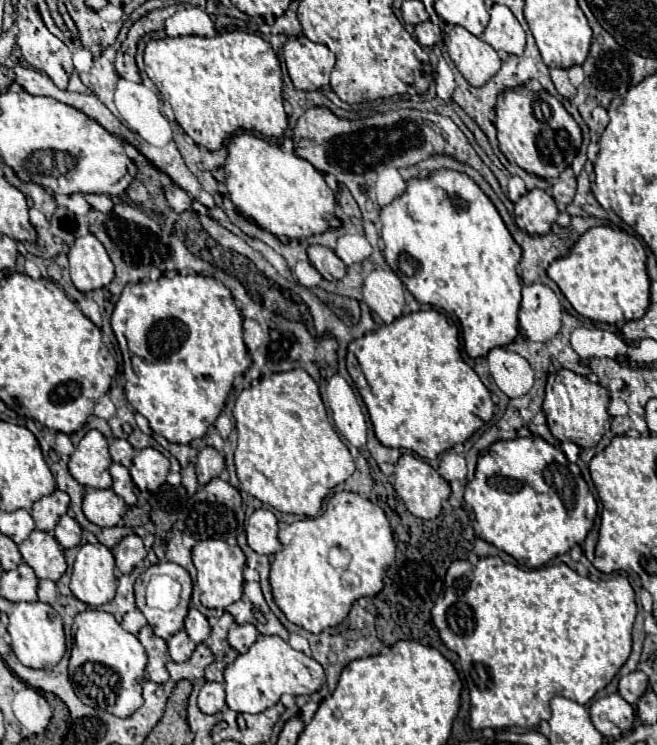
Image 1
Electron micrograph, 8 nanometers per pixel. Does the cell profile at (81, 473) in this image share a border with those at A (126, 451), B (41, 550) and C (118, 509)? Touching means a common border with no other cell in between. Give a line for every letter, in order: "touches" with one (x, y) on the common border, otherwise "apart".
A: touches (109, 453)
B: apart
C: touches (99, 488)

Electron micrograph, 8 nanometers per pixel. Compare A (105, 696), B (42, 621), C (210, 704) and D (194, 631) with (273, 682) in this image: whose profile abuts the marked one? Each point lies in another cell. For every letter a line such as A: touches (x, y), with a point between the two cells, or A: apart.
A: apart
B: apart
C: touches (224, 694)
D: apart

